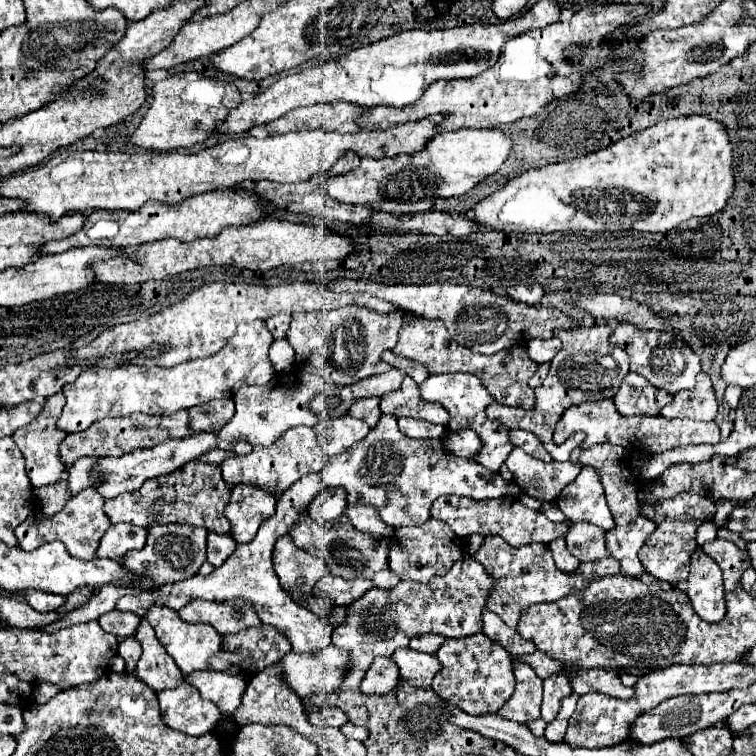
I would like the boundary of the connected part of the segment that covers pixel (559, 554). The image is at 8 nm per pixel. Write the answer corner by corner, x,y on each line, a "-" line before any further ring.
562,537
551,541
548,546
552,551
555,564
560,570
564,571
564,573
570,573
570,575
576,573
580,561
574,555
570,555
570,551
566,549
566,543
564,543

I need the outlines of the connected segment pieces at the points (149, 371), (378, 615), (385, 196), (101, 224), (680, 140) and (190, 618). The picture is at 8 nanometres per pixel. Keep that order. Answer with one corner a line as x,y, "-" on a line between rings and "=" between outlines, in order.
252,321
240,323
232,339
218,353
204,359
186,361
170,369
124,365
116,369
82,371
74,383
64,385
62,389
66,405
56,427
60,427
60,431
74,433
84,431
88,425
104,417
126,417
130,413
172,415
180,409
190,409
212,399
234,397
242,385
264,385
274,377
276,371
268,359
272,341
274,339
266,323
=
464,555
456,561
446,577
432,579
432,583
422,585
416,581
400,581
392,589
374,587
366,591
356,603
350,603
348,617
340,627
334,629
332,645
346,649
352,655
352,671
344,675
338,691
358,689
364,673
376,657
390,657
396,649
408,647
410,639
424,633
438,633
444,637
466,637
482,631
482,609
492,587
492,577
486,569
=
458,129
438,133
428,139
424,151
416,155
396,155
392,159
362,159
360,165
346,175
332,175
326,191
338,203
350,203
386,211
394,215
428,211
436,199
460,197
484,177
496,173
510,155
512,141
498,129
=
212,191
204,195
192,195
192,199
184,199
176,207
164,207
164,203
144,203
140,211
90,211
84,227
60,241
48,241
40,247
40,255
48,253
64,253
74,247
118,247
126,249
132,245
140,245
146,241
160,239
180,239
194,241
200,237
214,237
218,231
230,225
248,225
256,223
264,215
258,197
246,191
=
690,115
660,121
600,151
528,169
472,207
472,221
502,233
668,231
690,217
724,209
734,191
726,127
=
242,599
234,601
192,601
184,609
178,611
182,621
188,623
204,623
212,625
220,635
226,633
240,633
248,627
260,625
260,619
256,617
250,603
244,603

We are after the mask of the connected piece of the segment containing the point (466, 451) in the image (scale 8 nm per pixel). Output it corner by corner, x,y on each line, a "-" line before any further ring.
452,431
452,435
444,435
440,439
444,451
454,457
466,457
472,459
476,457
476,451
480,451
480,439
474,435
474,431

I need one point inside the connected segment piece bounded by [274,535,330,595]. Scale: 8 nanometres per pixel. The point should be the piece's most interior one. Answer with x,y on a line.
298,571

